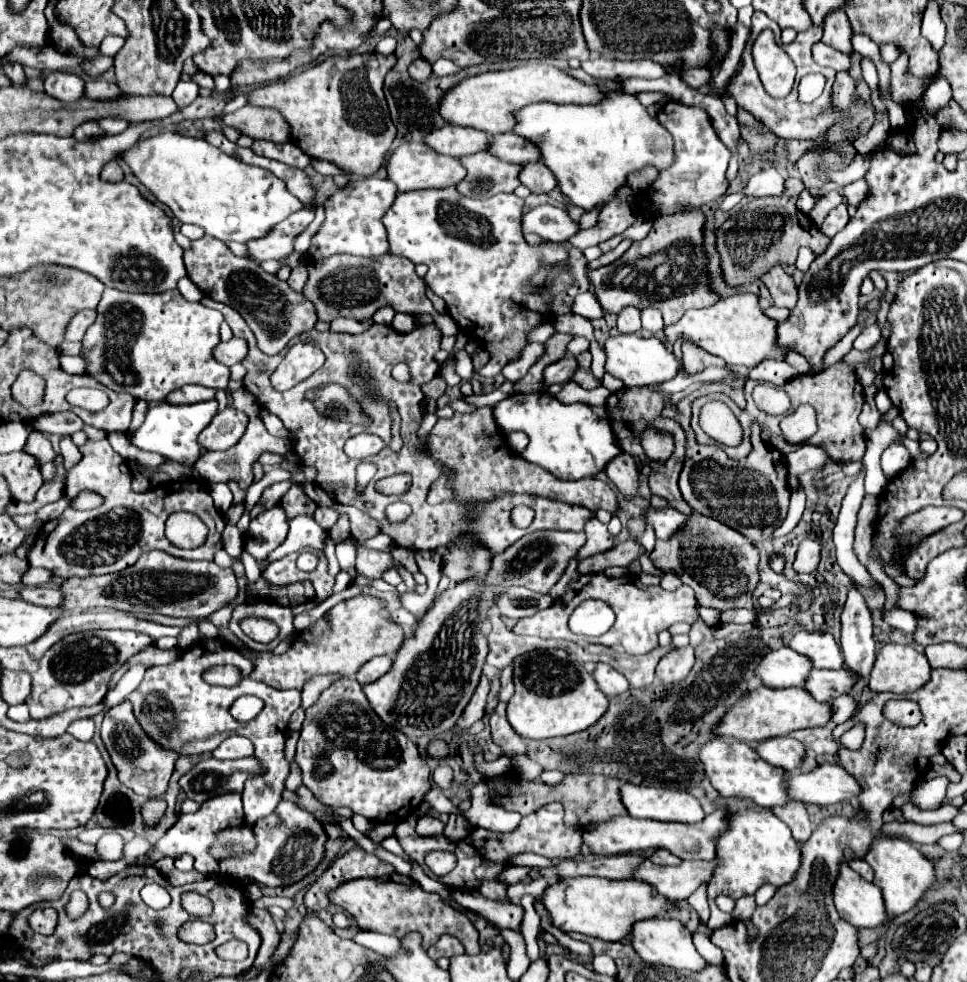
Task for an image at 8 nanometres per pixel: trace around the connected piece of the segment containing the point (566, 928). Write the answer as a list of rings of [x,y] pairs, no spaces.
[[[561,878],[547,886],[541,902],[551,916],[553,926],[561,932],[581,932],[601,940],[621,940],[629,936],[637,920],[653,918],[671,904],[659,896],[649,884],[637,880],[607,880],[607,878]]]

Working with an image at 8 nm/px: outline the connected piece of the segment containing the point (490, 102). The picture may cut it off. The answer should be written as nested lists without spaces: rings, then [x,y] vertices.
[[[527,60],[521,66],[499,72],[483,72],[461,80],[449,88],[439,100],[441,118],[449,124],[477,128],[490,135],[513,131],[513,112],[533,102],[555,102],[555,104],[595,104],[605,98],[595,86],[583,84],[553,66],[546,60]]]

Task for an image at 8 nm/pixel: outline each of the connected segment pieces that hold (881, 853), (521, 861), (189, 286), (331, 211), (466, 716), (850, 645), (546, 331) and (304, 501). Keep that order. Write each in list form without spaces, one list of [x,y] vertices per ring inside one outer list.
[[[877,836],[871,844],[871,848],[873,850],[865,856],[865,860],[875,870],[873,884],[877,884],[883,892],[885,910],[889,912],[889,918],[895,918],[895,916],[911,910],[921,900],[925,890],[933,884],[933,880],[935,880],[933,862],[929,862],[915,846],[911,846],[909,842],[901,842],[901,840],[881,840]]]
[[[531,852],[515,856],[511,862],[514,866],[537,866],[541,868],[547,868],[553,865],[551,859]]]
[[[181,278],[181,280],[179,280],[177,290],[179,290],[187,300],[201,300],[201,298],[203,298],[203,292],[201,292],[191,280],[187,280],[187,278]]]
[[[369,176],[365,180],[351,180],[345,188],[337,190],[331,198],[325,200],[325,222],[319,232],[311,238],[311,246],[307,250],[309,260],[321,260],[333,254],[355,254],[355,256],[381,256],[389,252],[387,232],[381,224],[385,210],[393,204],[397,196],[397,186],[389,184],[389,180],[379,180]]]
[[[481,676],[481,682],[479,682],[479,686],[477,686],[473,698],[471,698],[471,702],[467,704],[465,712],[461,714],[461,720],[457,720],[457,726],[459,726],[459,728],[467,730],[467,728],[471,728],[471,724],[473,724],[475,720],[483,718],[483,714],[485,714],[485,704],[487,704],[487,694],[489,694],[489,686],[491,686],[489,680],[487,680],[485,676]]]
[[[859,588],[849,590],[841,614],[841,650],[845,666],[859,678],[867,678],[875,662],[875,640],[871,612]]]
[[[549,320],[535,327],[531,332],[529,332],[527,335],[527,341],[529,344],[533,342],[545,343],[555,331],[556,330],[552,324],[552,321]]]
[[[293,484],[285,496],[281,498],[281,506],[285,508],[287,516],[293,518],[297,514],[313,514],[315,512],[315,502],[303,492],[303,484]]]

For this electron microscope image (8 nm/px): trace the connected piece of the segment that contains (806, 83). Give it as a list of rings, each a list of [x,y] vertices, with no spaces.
[[[807,75],[803,77],[798,86],[798,98],[801,102],[811,102],[821,95],[825,86],[822,75]]]

